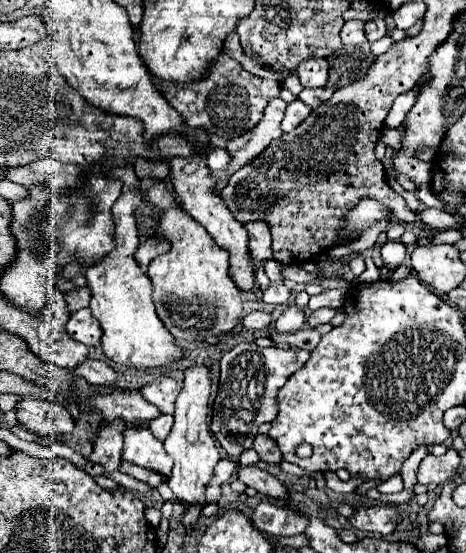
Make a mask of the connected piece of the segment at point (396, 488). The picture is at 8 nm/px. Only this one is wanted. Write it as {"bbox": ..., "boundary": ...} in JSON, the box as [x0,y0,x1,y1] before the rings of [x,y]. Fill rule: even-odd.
{"bbox":[377,475,403,495],"boundary":[[[395,475],[395,477],[391,477],[391,479],[383,481],[383,483],[379,483],[377,489],[379,489],[379,493],[383,493],[383,495],[399,493],[399,491],[403,489],[403,479],[401,479],[401,475]]]}

